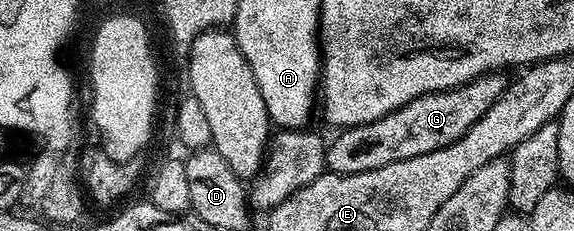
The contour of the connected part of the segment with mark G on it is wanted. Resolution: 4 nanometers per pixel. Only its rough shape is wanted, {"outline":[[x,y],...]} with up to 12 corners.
{"outline":[[499,71],[340,128],[327,169],[353,175],[449,147],[509,84]]}

